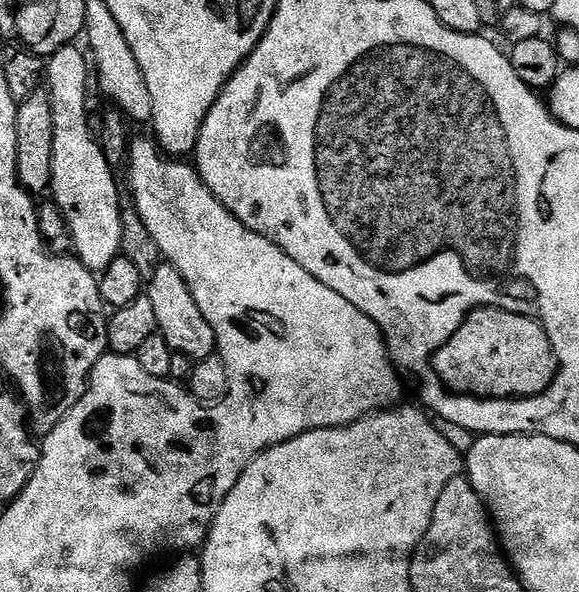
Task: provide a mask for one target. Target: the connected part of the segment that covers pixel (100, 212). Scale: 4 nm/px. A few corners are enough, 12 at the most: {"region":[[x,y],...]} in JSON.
{"region":[[75,44],[49,56],[50,195],[77,260],[119,256],[114,167],[86,109],[90,63]]}

